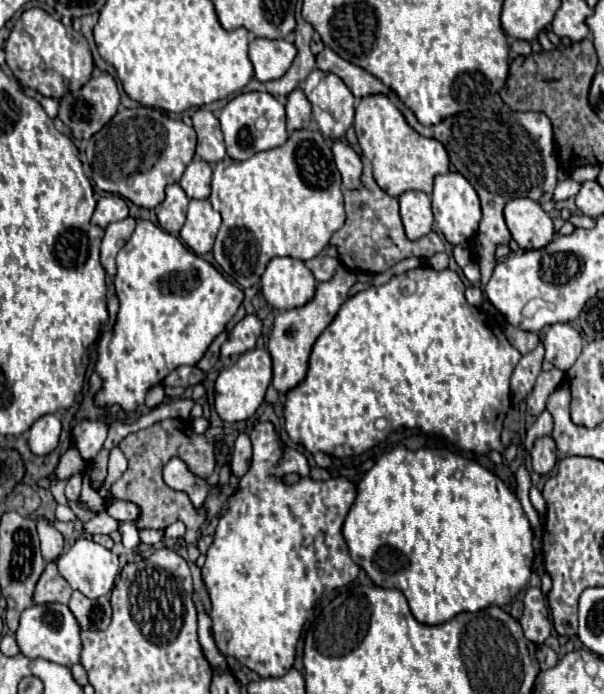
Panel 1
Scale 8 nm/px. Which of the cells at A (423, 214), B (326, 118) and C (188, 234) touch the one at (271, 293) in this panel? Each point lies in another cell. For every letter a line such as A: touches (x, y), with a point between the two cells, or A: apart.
A: apart
B: apart
C: apart

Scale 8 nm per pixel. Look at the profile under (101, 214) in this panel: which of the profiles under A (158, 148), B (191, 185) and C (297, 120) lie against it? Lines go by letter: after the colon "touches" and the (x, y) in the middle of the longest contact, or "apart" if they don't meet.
A: touches (115, 194)
B: apart
C: apart

